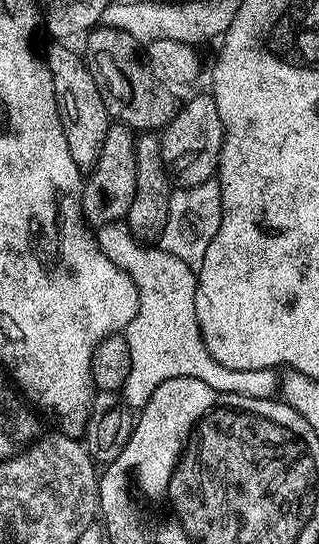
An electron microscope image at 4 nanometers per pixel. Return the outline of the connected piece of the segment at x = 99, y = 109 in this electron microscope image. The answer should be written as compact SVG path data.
M54 40L49 43L51 46L47 48L46 54L44 50L44 61L46 67L48 68L48 72L52 76L52 88L56 92L56 104L58 105L58 111L60 112L60 124L64 128L64 140L68 140L68 152L72 155L72 160L76 160L76 164L78 165L78 169L83 172L89 172L93 170L94 165L96 164L96 160L100 156L100 148L104 148L104 136L108 136L108 132L110 131L110 127L112 125L112 119L109 112L104 108L104 100L100 100L100 88L96 88L96 80L92 80L92 72L89 68L86 67L86 59L83 57L81 53L78 54L73 50L73 45L67 44L62 40Z

